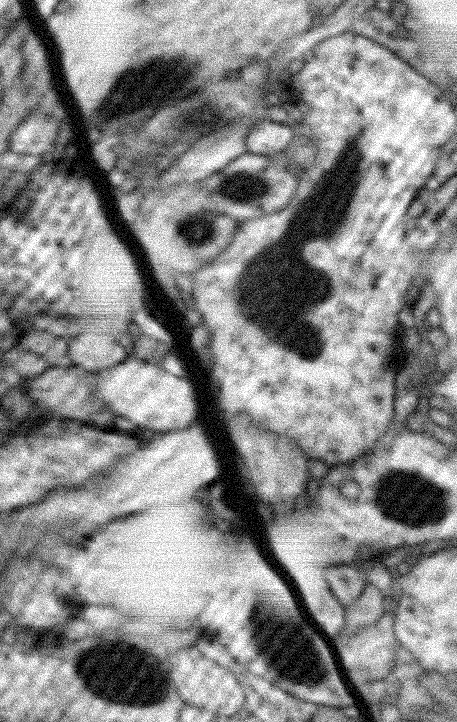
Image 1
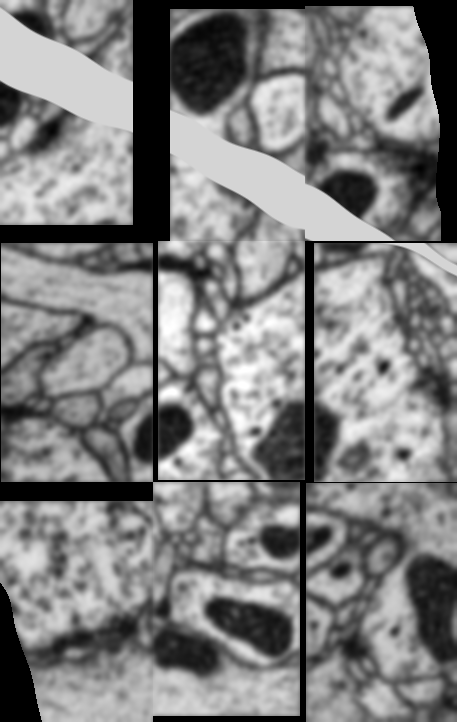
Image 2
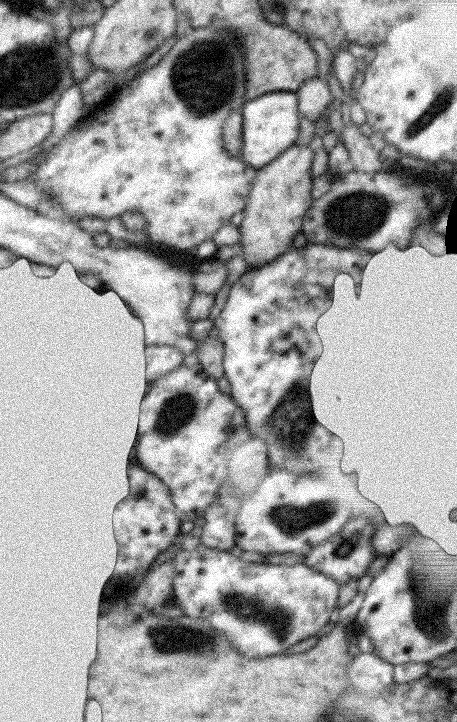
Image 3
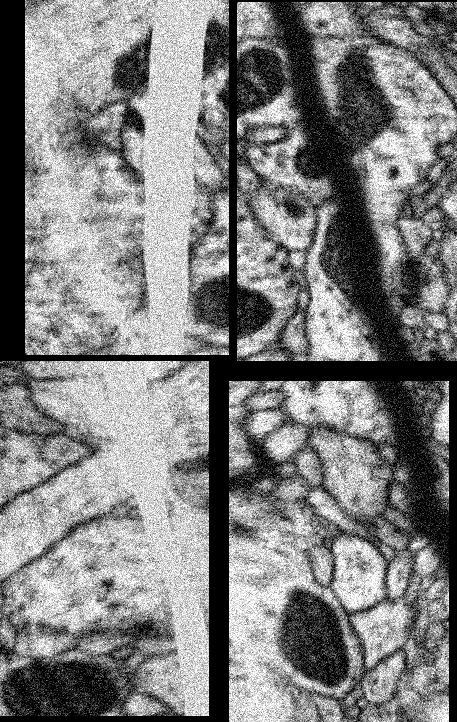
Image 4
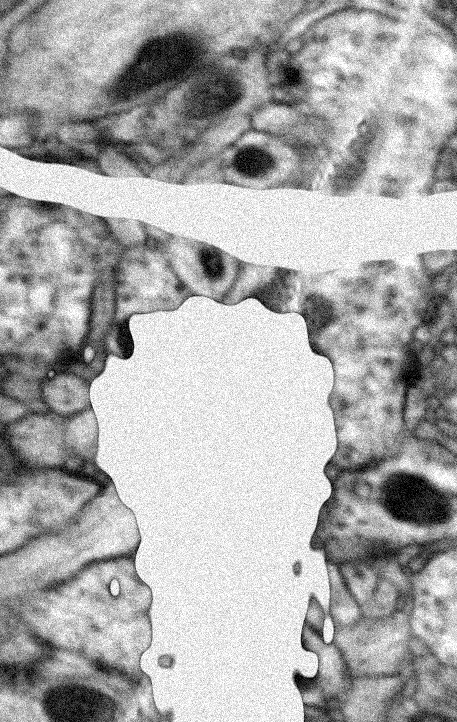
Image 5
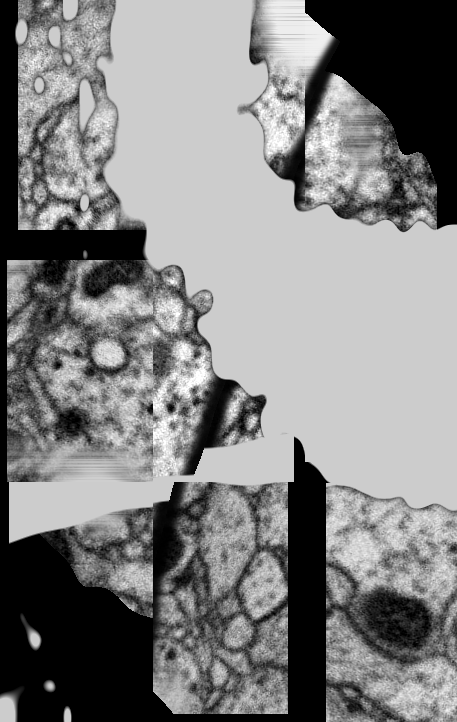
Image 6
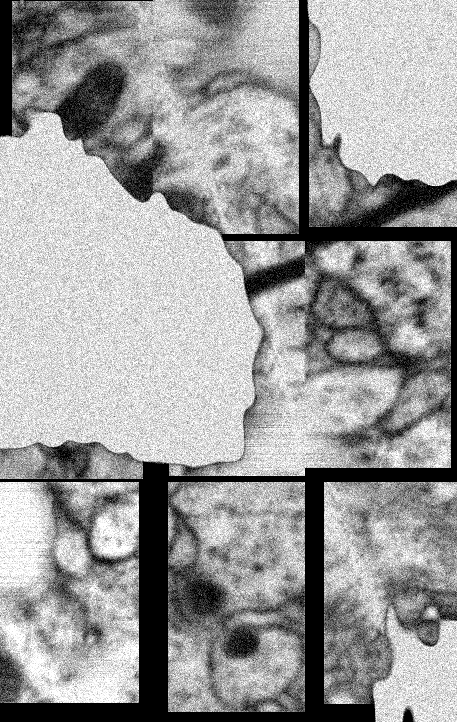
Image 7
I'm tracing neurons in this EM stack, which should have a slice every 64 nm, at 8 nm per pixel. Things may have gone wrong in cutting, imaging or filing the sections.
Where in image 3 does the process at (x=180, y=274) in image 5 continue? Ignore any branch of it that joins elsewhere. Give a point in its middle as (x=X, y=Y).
(x=248, y=467)

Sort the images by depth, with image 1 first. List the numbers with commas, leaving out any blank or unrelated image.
1, 5, 4, 2, 3, 6, 7

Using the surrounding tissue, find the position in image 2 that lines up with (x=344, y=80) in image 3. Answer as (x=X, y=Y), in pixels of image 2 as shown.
(x=322, y=55)

